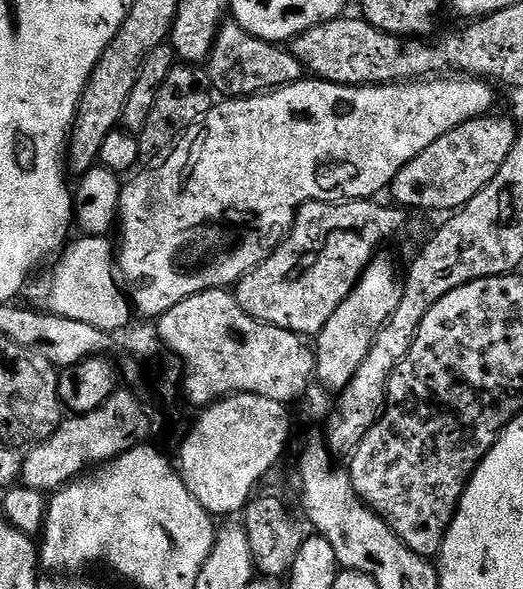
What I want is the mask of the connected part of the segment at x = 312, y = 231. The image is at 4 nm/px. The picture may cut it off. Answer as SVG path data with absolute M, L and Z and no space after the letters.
M348 199L341 203L304 204L274 254L236 284L238 303L244 313L303 337L317 337L328 317L340 309L366 266L375 259L374 250L406 227L405 210L378 202L382 201Z

